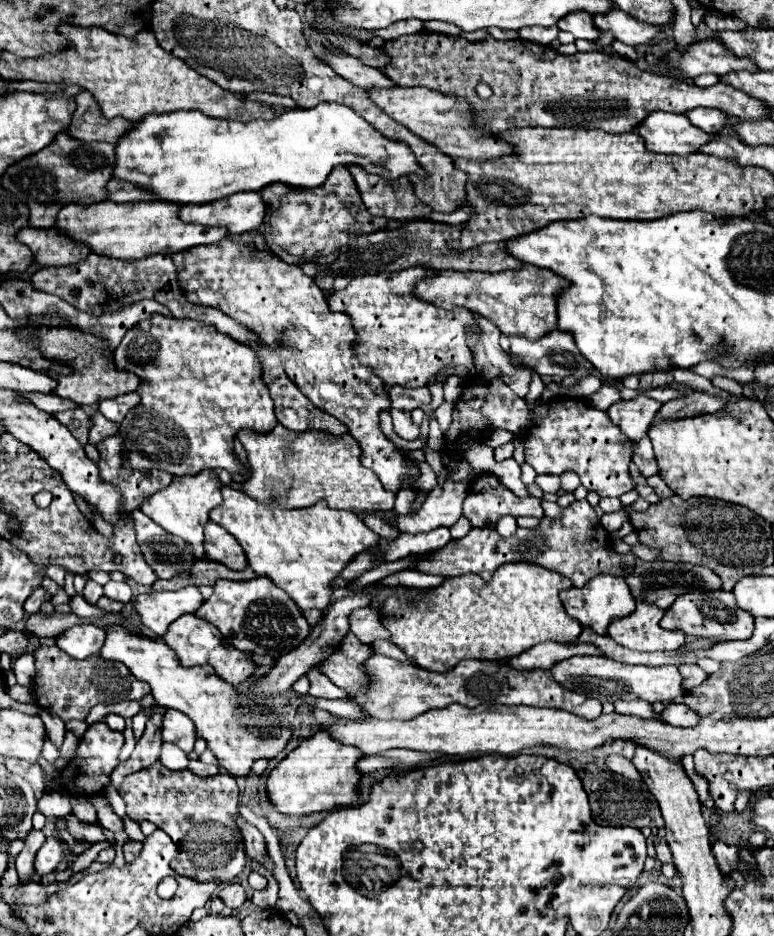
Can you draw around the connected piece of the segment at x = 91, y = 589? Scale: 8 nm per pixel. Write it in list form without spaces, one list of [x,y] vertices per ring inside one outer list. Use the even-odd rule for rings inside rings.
[[[87,581],[85,585],[85,591],[83,591],[83,597],[89,601],[89,603],[97,603],[97,599],[103,595],[103,587],[97,585],[95,581]]]

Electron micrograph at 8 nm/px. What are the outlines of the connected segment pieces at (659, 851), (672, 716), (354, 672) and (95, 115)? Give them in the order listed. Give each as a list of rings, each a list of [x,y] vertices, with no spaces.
[[[653,837],[653,841],[655,841],[655,855],[657,855],[657,859],[661,863],[673,863],[673,855],[669,851],[669,845],[663,839],[657,839],[657,837]]]
[[[669,703],[661,713],[661,717],[665,723],[677,725],[677,727],[695,727],[701,721],[701,715],[697,715],[697,711],[691,711],[683,703]]]
[[[351,631],[339,641],[339,647],[319,663],[319,669],[347,693],[361,691],[367,683],[363,661],[373,655],[371,647],[361,643]]]
[[[87,91],[77,93],[75,103],[77,103],[77,109],[67,127],[67,135],[81,143],[91,143],[91,141],[115,143],[119,131],[129,127],[127,119],[121,119],[121,117],[105,119],[99,113],[99,107],[95,105],[93,95],[89,95]]]

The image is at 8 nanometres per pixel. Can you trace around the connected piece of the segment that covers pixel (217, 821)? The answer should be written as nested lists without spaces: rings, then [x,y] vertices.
[[[161,763],[137,771],[125,777],[119,787],[119,795],[127,803],[127,817],[141,823],[151,821],[163,829],[179,853],[201,853],[201,861],[229,861],[229,881],[237,877],[247,863],[243,849],[241,829],[235,823],[237,817],[237,797],[239,789],[235,777],[229,773],[219,773],[211,777],[201,777],[185,771],[169,771]]]

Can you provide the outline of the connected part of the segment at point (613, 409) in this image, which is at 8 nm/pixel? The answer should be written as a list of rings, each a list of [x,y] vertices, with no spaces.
[[[639,395],[629,401],[617,401],[607,409],[609,419],[631,439],[641,441],[645,437],[645,431],[649,423],[655,419],[655,413],[659,411],[661,403],[655,399],[649,399],[645,395]]]

